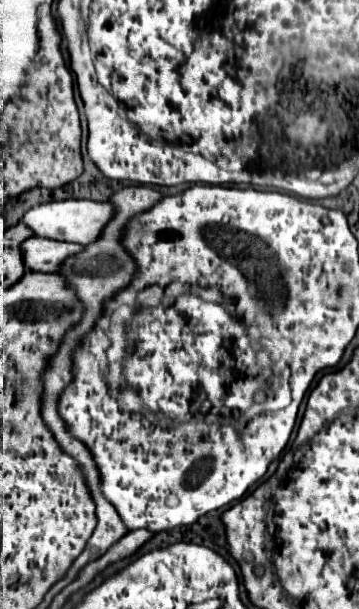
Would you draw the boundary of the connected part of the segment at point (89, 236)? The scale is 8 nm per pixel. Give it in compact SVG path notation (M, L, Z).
M66 199L66 201L52 201L44 205L32 207L24 217L22 223L32 227L34 235L58 239L58 241L70 241L78 245L90 245L90 241L96 241L102 235L102 229L110 223L110 217L114 217L114 205L108 201L90 201L90 199Z

